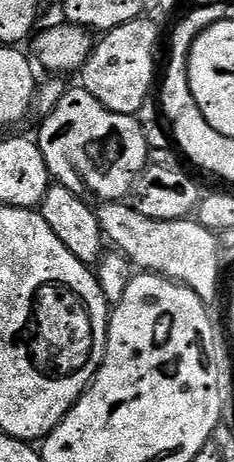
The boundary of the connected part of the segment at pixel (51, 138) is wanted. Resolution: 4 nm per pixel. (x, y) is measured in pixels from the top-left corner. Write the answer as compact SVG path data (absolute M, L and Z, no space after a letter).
M71 86L60 97L60 105L41 120L42 128L36 134L53 182L83 197L95 195L98 201L125 200L151 162L150 143L140 120L107 111L82 86Z

